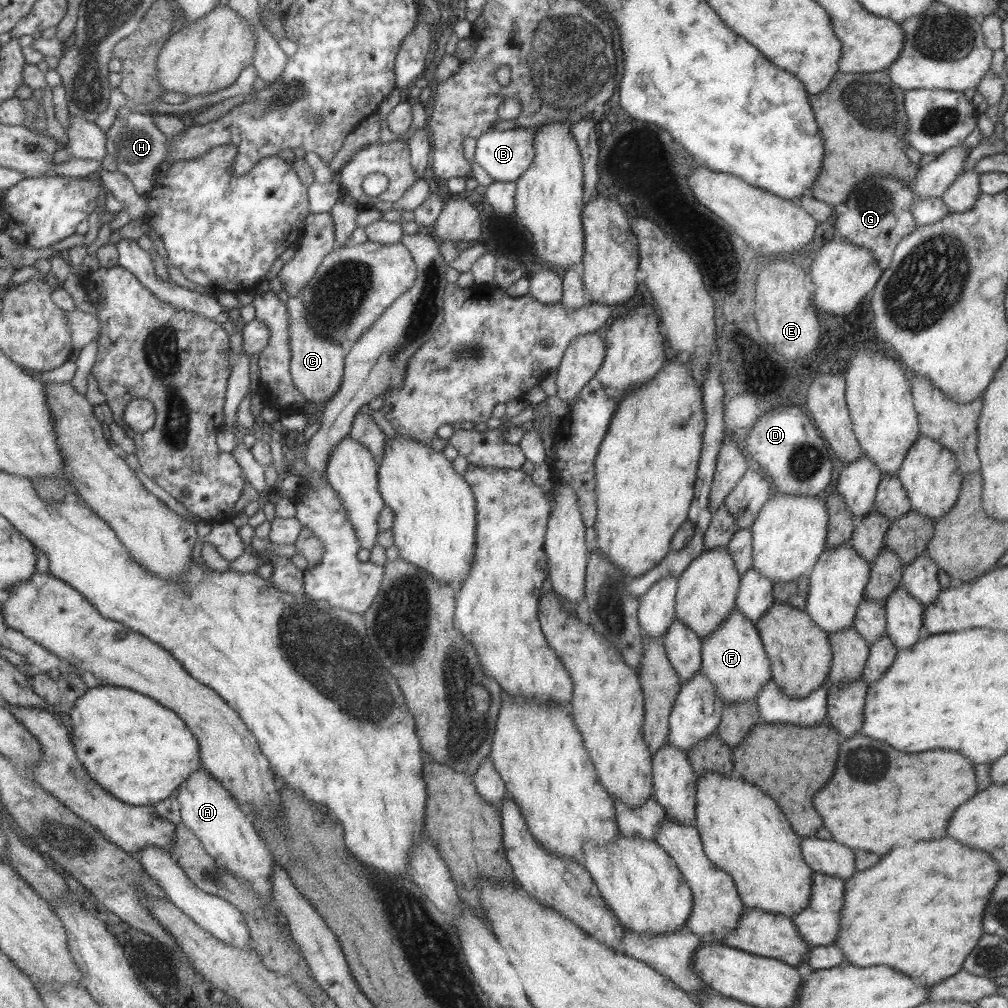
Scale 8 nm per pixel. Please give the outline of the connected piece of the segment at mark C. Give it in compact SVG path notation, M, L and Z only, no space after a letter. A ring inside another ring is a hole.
M297 295L289 297L284 303L288 318L288 345L290 352L288 371L295 388L301 392L307 402L304 410L321 410L339 388L346 353L341 345L314 332L306 321L306 312L302 301L302 298Z

